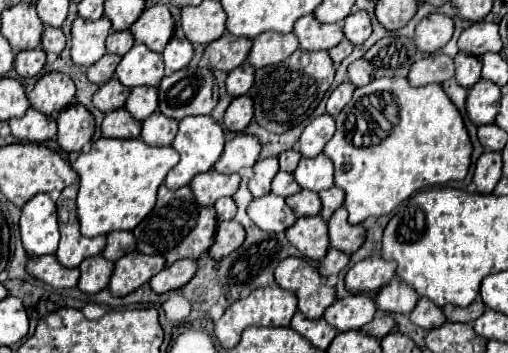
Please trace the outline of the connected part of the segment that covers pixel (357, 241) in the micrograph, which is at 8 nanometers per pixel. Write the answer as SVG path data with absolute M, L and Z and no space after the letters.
M340 206L328 220L328 236L330 236L332 248L352 254L356 248L360 248L364 244L366 228L362 224L352 226L346 218L348 218L348 212L344 206Z

